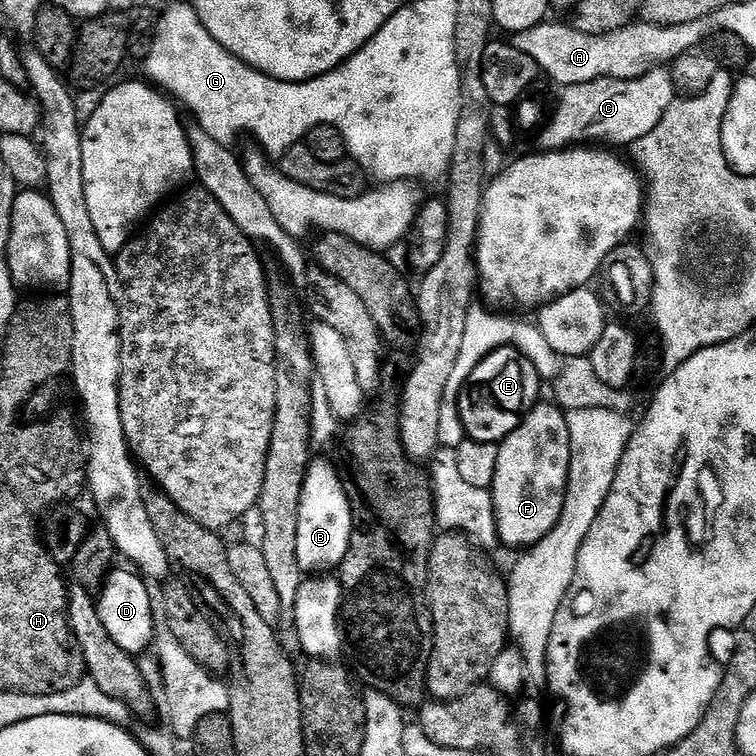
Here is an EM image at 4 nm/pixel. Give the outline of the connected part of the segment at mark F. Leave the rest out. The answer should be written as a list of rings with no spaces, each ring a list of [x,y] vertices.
[[[538,402],[504,440],[498,450],[498,470],[490,489],[496,515],[496,534],[501,545],[527,550],[558,522],[566,502],[570,474],[570,426],[563,408]]]

